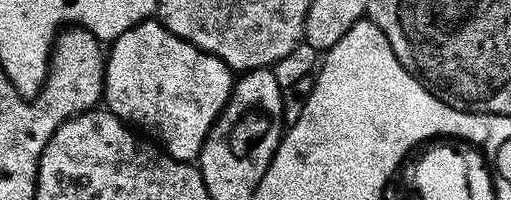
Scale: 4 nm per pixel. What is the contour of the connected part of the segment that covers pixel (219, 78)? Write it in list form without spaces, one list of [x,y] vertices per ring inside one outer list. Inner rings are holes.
[[[159,20],[138,24],[111,43],[106,61],[107,109],[162,144],[174,160],[199,163],[210,132],[232,98],[234,72],[231,68],[194,44],[174,36]]]

